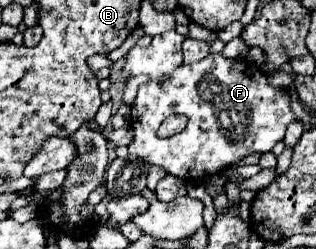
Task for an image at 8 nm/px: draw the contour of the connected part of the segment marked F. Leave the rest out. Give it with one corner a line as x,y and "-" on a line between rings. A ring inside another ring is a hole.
166,31
162,35
152,37
148,47
132,47
124,57
126,61
120,73
124,81
130,81
132,77
142,73
150,75
150,79
138,87
138,95
130,107
134,141
130,143
128,151
134,159
142,159
148,165
158,165
166,173
192,181
192,179
202,179
208,173
218,173
250,153
270,151
278,141
282,141
290,121
296,121
296,115
290,105
290,93
286,89
272,87
262,69
248,65
242,59
228,59
220,53
210,53
208,57
192,65
186,65
182,61
182,43
184,43
184,35
178,35
176,31
-
174,113
182,113
190,119
186,129
174,137
160,139
156,135
158,127
166,117

